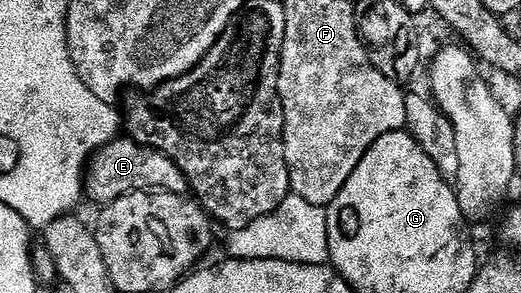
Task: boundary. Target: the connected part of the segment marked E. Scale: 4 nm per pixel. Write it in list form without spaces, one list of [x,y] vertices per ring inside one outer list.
[[[118,139],[107,143],[98,153],[89,158],[85,170],[84,196],[98,201],[98,206],[109,205],[115,199],[126,197],[132,193],[148,193],[150,191],[164,191],[166,193],[190,192],[189,181],[179,171],[179,167],[167,155],[150,145],[140,145],[132,139]]]

